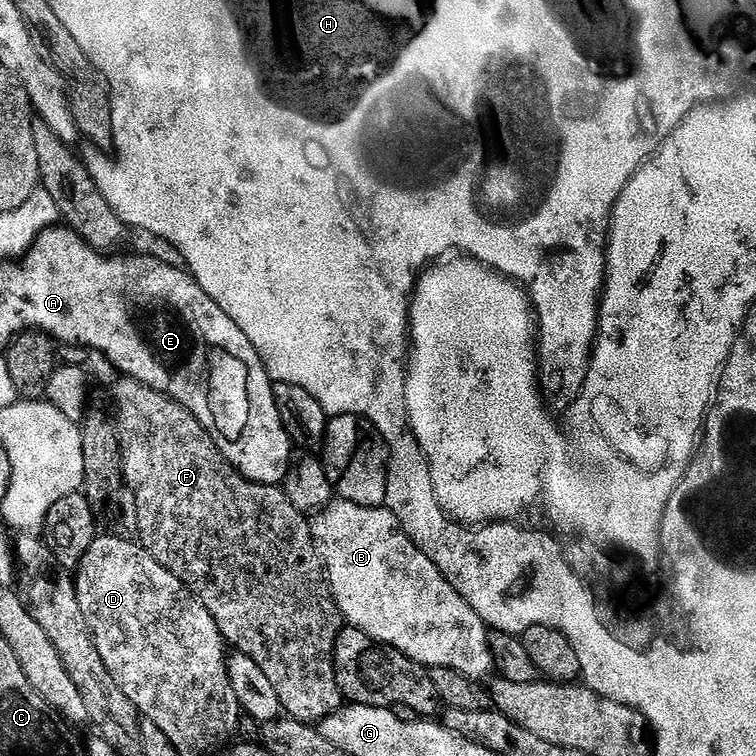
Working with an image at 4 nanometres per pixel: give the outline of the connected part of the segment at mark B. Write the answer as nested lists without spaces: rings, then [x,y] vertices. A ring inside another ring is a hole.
[[[334,498],[321,512],[311,517],[310,523],[312,537],[326,569],[328,584],[332,587],[332,597],[336,599],[340,613],[351,627],[362,630],[382,644],[397,648],[427,669],[449,667],[479,682],[484,680],[483,676],[493,675],[488,625],[478,618],[466,598],[462,598],[462,594],[450,586],[438,566],[434,566],[434,562],[430,562],[430,558],[406,535],[398,518],[394,518],[387,506],[367,508]]]

